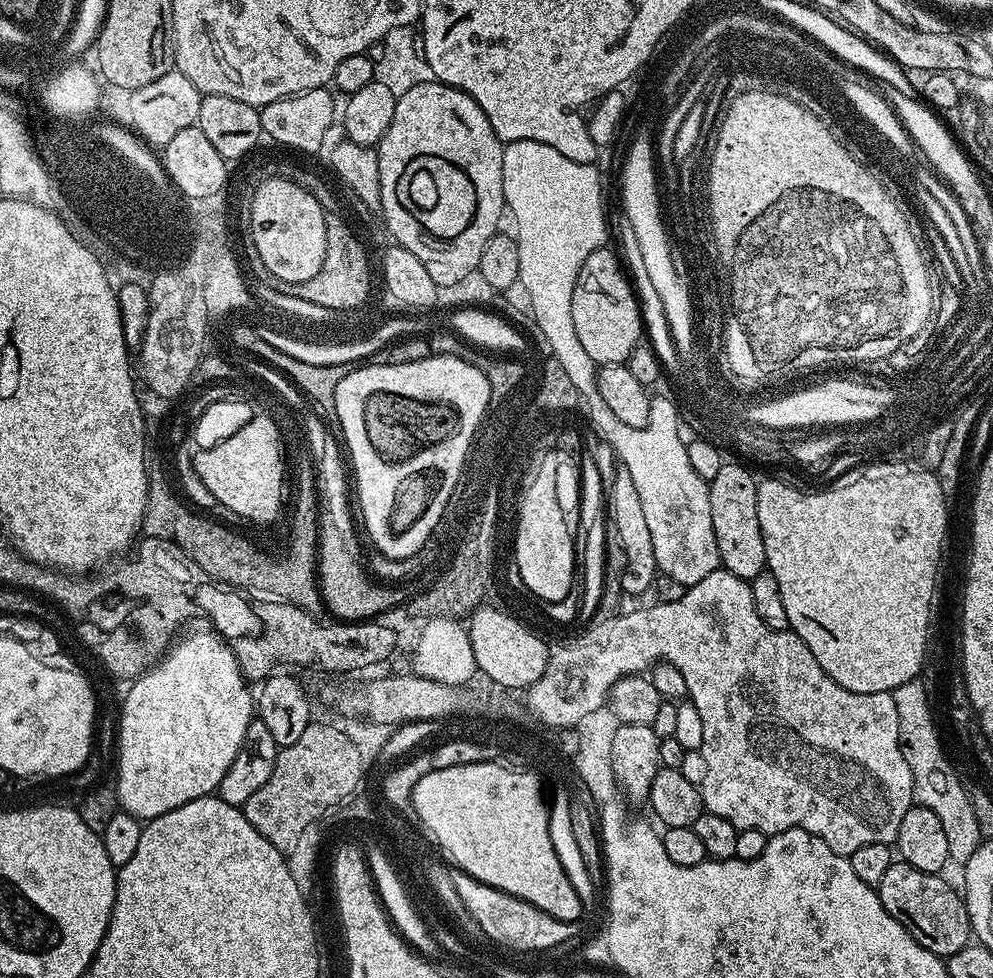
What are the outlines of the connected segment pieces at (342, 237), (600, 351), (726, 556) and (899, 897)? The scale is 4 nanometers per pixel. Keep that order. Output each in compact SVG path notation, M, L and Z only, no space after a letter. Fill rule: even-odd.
M336 214L326 215L326 262L322 262L322 270L318 270L318 274L314 274L314 278L310 278L310 282L282 282L276 281L272 276L268 275L268 271L262 266L262 258L258 258L258 250L249 247L248 264L252 267L252 272L258 279L264 280L264 284L268 288L276 287L280 296L288 296L292 299L305 299L308 302L323 301L324 304L341 305L354 304L363 297L363 291L367 289L367 272L371 270L369 264L370 256L364 253L364 248L360 245L360 240L356 236L352 236L352 232L348 229L348 224L340 216Z
M605 246L594 250L574 282L574 294L570 298L570 314L574 317L574 330L578 339L594 358L597 366L606 364L627 364L630 350L642 339L640 301L633 287L629 273L622 267L619 255L615 256ZM620 266L622 269L620 269Z
M726 462L718 475L708 481L710 522L714 522L721 565L730 574L749 582L766 568L766 546L762 542L762 526L758 526L757 483L757 477L732 462Z
M893 862L890 870L882 877L878 886L882 906L926 950L936 956L947 958L958 954L973 939L972 923L964 905L964 897L944 881L943 875L935 872L914 870L914 866L903 862Z

